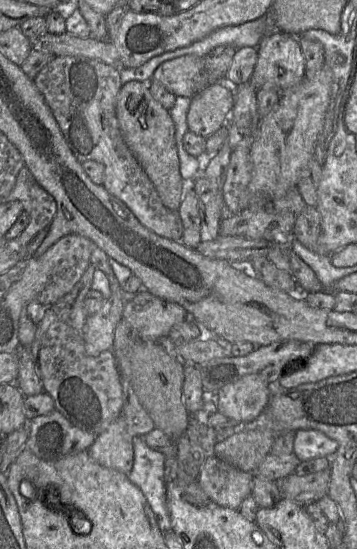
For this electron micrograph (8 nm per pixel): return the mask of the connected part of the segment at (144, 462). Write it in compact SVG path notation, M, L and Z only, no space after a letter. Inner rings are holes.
M142 436L133 437L134 463L128 479L135 484L148 501L160 530L171 530L166 505L166 456L150 448Z

